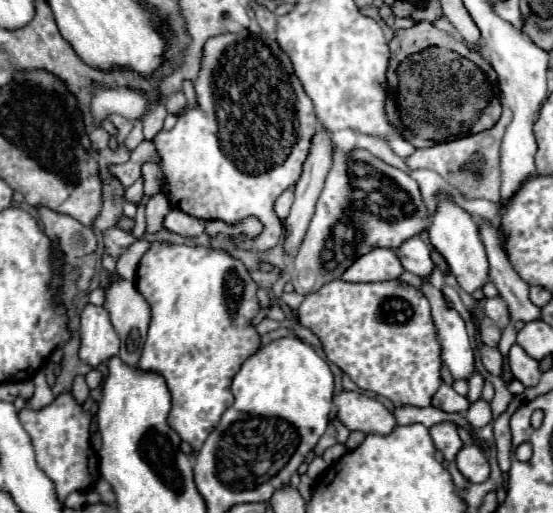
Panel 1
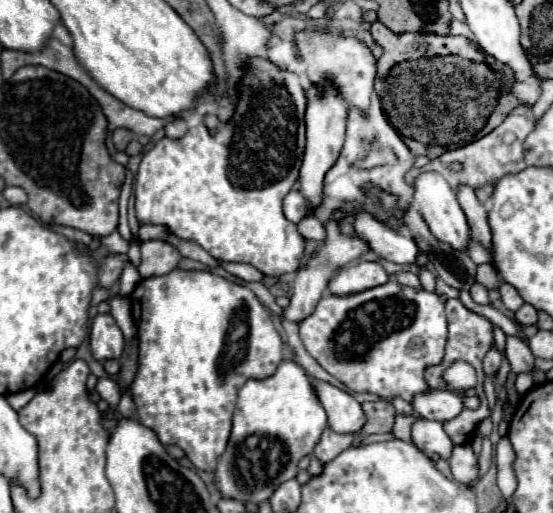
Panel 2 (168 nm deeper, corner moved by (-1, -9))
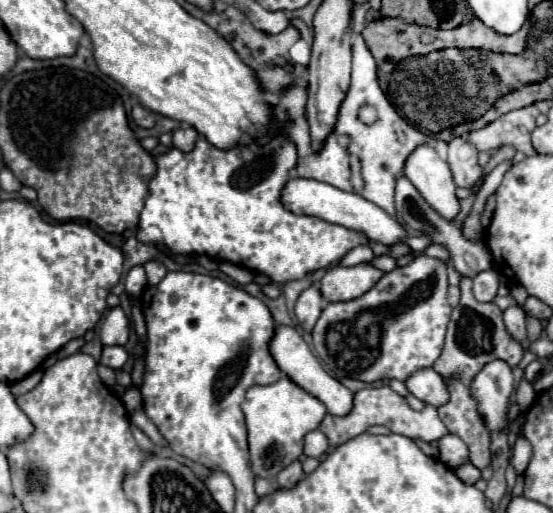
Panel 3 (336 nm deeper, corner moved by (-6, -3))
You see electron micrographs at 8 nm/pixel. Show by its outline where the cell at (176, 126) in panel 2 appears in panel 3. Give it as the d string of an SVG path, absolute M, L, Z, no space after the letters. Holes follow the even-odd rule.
M191 125L179 127L179 129L173 131L173 147L183 149L183 151L191 151L197 135L199 135L199 133L197 133L195 127L191 127Z

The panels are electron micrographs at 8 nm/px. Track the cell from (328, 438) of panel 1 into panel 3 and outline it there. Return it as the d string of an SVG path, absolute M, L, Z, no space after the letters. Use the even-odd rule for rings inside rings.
M383 385L383 387L375 387L375 389L361 389L355 393L355 405L353 405L353 411L347 415L347 417L335 417L335 415L327 415L323 419L323 423L319 425L319 431L323 431L329 439L329 445L337 447L337 445L343 445L347 443L349 439L365 433L371 425L385 425L387 429L391 429L393 433L399 433L399 435L405 435L405 437L411 437L411 439L423 439L427 443L435 443L439 441L441 437L445 437L449 431L447 427L443 425L443 421L439 419L437 415L437 409L425 409L425 411L413 411L405 397L397 395L395 391L391 391L389 385Z

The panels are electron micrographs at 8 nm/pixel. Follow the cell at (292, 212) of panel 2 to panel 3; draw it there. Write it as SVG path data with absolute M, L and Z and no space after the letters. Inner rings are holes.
M293 177L283 193L281 193L281 201L285 205L285 209L297 213L297 215L311 215L311 217L319 217L327 223L333 225L341 225L347 227L351 231L363 233L371 243L381 243L381 245L395 245L395 243L405 243L409 239L407 229L389 213L385 213L381 207L377 207L375 203L363 199L357 193L347 193L341 191L329 183L321 183L315 179L301 179L301 177Z

